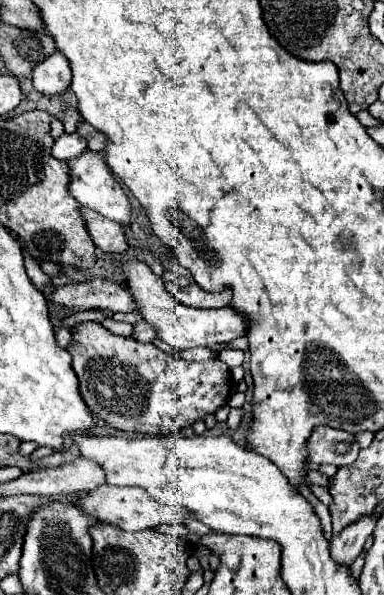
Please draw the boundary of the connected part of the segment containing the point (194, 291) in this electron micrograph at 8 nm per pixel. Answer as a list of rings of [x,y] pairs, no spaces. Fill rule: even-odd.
[[[189,284],[185,288],[181,288],[181,292],[175,296],[181,304],[185,306],[195,306],[195,308],[221,308],[229,304],[229,298],[233,294],[229,294],[229,290],[221,290],[221,294],[209,294],[205,290],[201,290],[201,286],[197,284]]]

